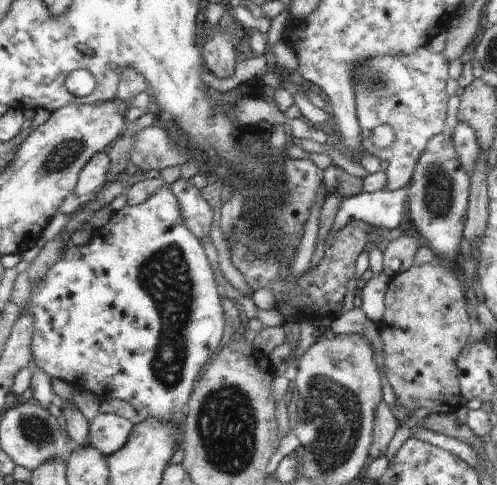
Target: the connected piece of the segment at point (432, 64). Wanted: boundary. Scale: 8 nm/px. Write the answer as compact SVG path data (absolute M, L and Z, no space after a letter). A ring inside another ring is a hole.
M424 45L410 54L378 55L369 63L362 64L354 76L363 150L386 162L387 191L400 190L410 183L418 156L426 150L428 140L437 134L449 133L446 82L449 80L450 63L443 52L434 52ZM382 124L388 124L394 130L394 142L388 148L378 148L370 140L374 128Z

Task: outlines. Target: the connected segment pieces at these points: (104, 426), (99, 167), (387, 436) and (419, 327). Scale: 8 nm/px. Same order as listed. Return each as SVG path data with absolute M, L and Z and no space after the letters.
M100 412L91 427L91 444L108 457L121 451L130 442L135 424L126 417Z
M108 152L97 154L94 156L94 160L90 160L90 164L81 174L76 190L83 201L108 184L112 163L112 157Z
M382 400L378 404L378 408L376 408L372 446L370 446L369 450L370 461L382 458L386 454L399 425L390 407Z
M414 264L406 272L389 277L384 316L375 322L375 330L383 345L388 382L406 410L424 408L429 414L448 414L464 402L456 360L469 342L467 301L464 284L439 264Z

